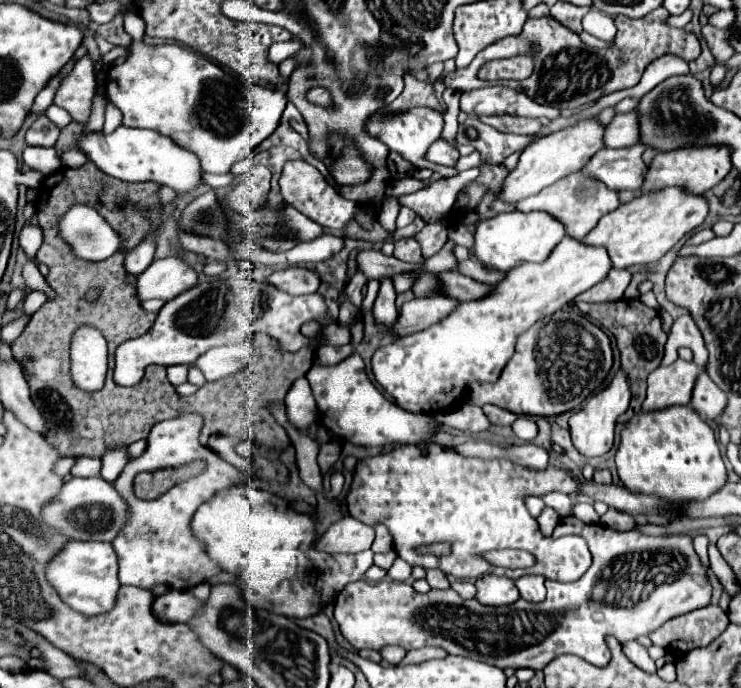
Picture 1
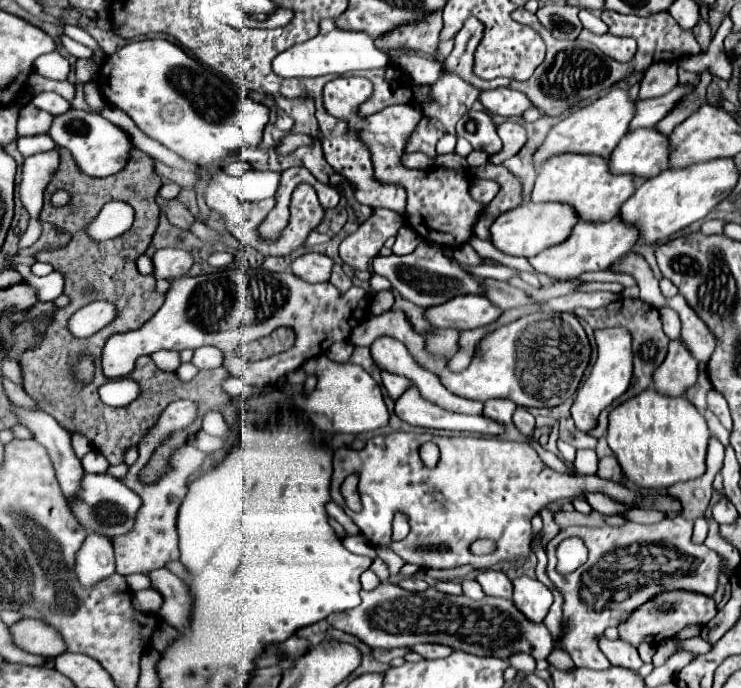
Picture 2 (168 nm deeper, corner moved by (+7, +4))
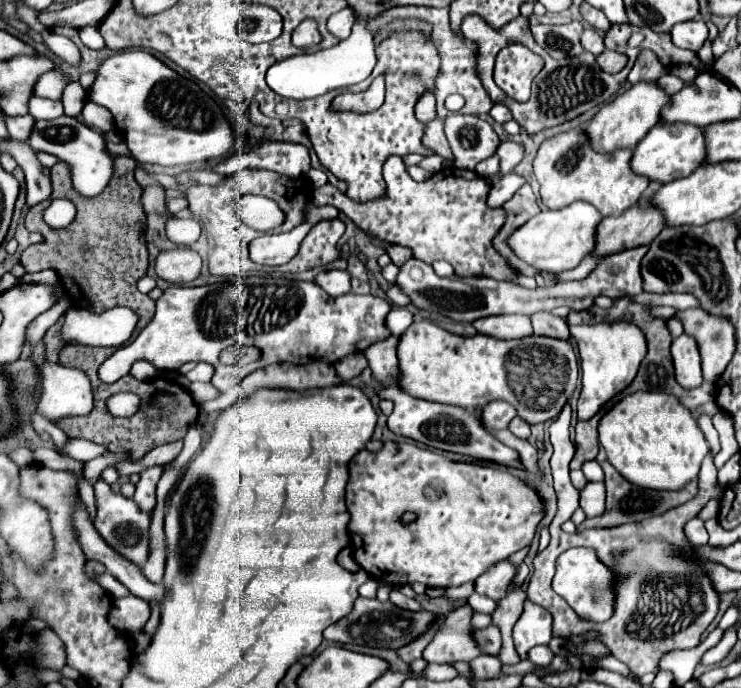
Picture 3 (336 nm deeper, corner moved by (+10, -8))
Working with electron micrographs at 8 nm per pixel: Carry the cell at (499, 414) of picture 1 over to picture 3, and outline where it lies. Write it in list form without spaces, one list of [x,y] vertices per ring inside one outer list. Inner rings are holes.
[[[493,400],[483,408],[483,424],[491,430],[501,430],[509,426],[509,420],[517,416],[515,408],[503,400]]]

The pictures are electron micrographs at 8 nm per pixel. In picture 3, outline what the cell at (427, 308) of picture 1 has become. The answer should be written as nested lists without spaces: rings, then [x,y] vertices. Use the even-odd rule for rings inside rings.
[[[505,314],[505,316],[489,316],[485,320],[473,322],[479,334],[487,334],[501,340],[517,340],[533,334],[531,318],[523,314]]]

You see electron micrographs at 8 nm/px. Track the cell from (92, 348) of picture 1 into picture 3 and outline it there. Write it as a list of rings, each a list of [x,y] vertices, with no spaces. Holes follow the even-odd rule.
[[[69,308],[61,328],[62,344],[121,346],[131,338],[137,320],[139,316],[129,308],[111,308],[103,314]]]

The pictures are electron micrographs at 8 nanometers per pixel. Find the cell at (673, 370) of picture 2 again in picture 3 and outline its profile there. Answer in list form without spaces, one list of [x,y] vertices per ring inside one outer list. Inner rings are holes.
[[[689,334],[677,336],[671,344],[671,356],[673,356],[673,364],[675,364],[677,382],[683,388],[697,388],[703,382],[701,354],[697,348],[697,340]]]

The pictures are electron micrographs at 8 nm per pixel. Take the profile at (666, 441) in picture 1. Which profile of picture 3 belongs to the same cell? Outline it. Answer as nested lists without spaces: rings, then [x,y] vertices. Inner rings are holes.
[[[635,392],[619,400],[605,416],[599,420],[599,442],[607,452],[607,460],[629,480],[631,484],[641,484],[641,488],[653,490],[673,490],[683,488],[697,478],[703,458],[709,454],[709,444],[697,426],[693,414],[671,394],[659,392]]]

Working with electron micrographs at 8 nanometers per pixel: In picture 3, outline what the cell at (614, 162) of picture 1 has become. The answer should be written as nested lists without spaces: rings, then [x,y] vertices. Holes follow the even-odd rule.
[[[675,122],[675,124],[661,124],[657,128],[651,128],[645,140],[641,140],[641,144],[635,146],[631,168],[647,176],[649,180],[667,184],[671,180],[689,176],[705,160],[707,160],[707,154],[705,154],[705,138],[701,128],[693,124]]]

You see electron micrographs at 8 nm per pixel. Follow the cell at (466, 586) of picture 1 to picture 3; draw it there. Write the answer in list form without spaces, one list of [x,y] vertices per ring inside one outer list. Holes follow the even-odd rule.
[[[477,592],[469,598],[469,604],[471,604],[477,612],[483,612],[483,614],[493,614],[493,610],[497,608],[497,602],[493,602],[491,598],[481,596],[481,594],[477,594]]]

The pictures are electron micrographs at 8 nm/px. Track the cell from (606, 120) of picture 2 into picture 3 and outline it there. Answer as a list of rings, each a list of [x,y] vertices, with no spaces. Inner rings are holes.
[[[639,82],[633,84],[629,90],[619,94],[613,102],[603,106],[591,122],[587,122],[585,132],[593,146],[599,152],[613,152],[617,148],[635,148],[645,134],[661,124],[661,110],[671,104],[671,96],[657,84],[657,82]]]

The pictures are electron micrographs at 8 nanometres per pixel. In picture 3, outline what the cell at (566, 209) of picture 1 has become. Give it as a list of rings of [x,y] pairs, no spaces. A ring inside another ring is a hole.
[[[577,126],[563,134],[547,138],[539,146],[533,160],[533,172],[541,186],[541,198],[551,210],[565,208],[577,200],[589,200],[601,212],[601,216],[613,216],[637,204],[651,182],[631,170],[631,158],[631,148],[619,148],[611,154],[597,152],[589,144],[583,126]]]

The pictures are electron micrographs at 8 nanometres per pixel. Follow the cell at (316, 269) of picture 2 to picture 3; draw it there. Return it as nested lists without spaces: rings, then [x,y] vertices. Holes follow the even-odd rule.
[[[325,270],[315,278],[315,282],[331,296],[339,296],[351,290],[351,276],[347,270]]]

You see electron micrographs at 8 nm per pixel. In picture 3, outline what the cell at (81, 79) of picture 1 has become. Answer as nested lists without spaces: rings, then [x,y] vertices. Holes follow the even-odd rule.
[[[51,70],[47,74],[43,74],[35,86],[35,94],[37,96],[45,96],[45,98],[61,98],[63,88],[69,84],[69,78],[65,76],[65,72],[61,70]]]

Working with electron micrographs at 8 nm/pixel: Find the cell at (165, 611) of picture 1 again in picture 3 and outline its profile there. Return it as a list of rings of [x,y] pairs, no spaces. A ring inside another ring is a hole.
[[[129,594],[125,598],[113,600],[109,610],[109,624],[121,632],[135,634],[147,624],[149,614],[151,614],[149,604],[143,598]]]

